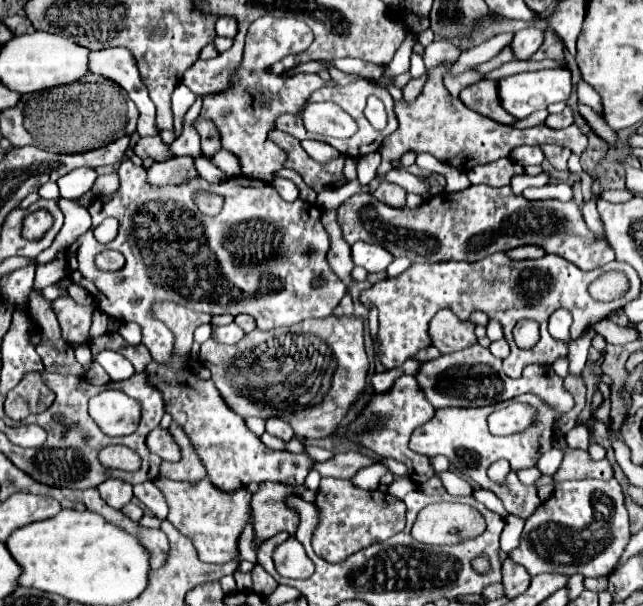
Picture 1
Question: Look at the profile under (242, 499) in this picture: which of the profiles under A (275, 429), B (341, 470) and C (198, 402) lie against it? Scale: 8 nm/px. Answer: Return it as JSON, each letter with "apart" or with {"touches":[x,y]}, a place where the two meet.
{"A":"apart","B":"apart","C":{"touches":[221,488]}}

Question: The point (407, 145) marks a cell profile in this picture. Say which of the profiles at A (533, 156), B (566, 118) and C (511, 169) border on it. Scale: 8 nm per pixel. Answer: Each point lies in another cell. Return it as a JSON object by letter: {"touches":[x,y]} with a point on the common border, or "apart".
{"A":{"touches":[523,145]},"B":{"touches":[556,128]},"C":{"touches":[487,163]}}

